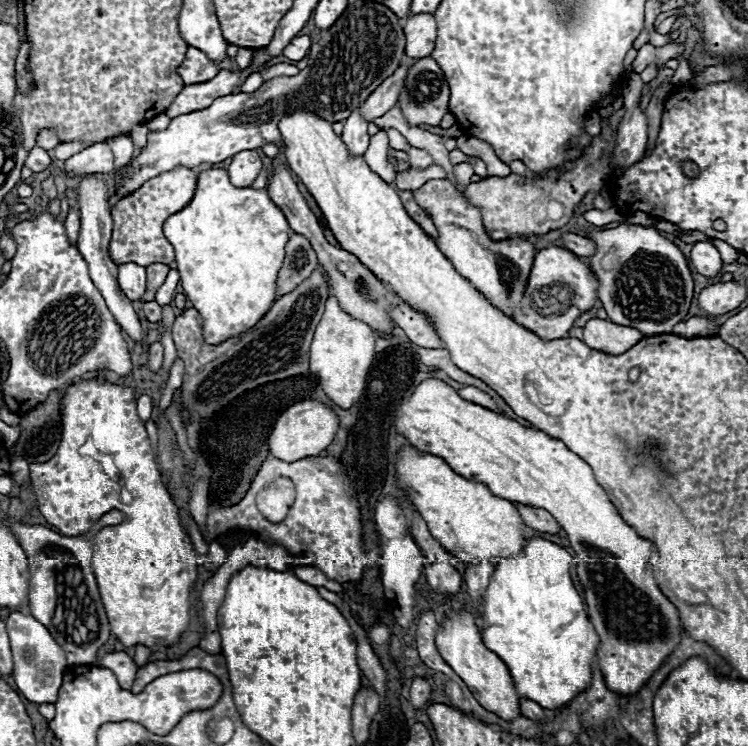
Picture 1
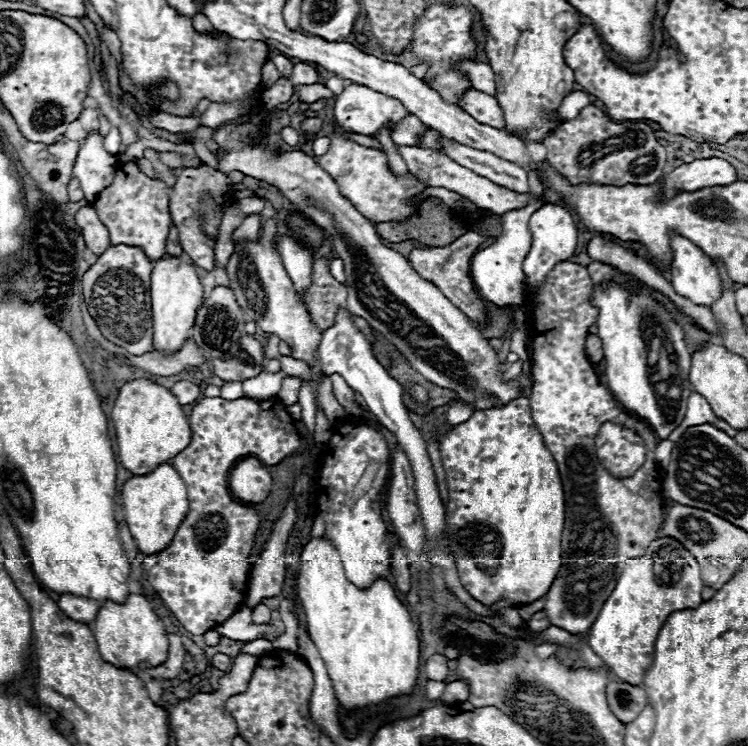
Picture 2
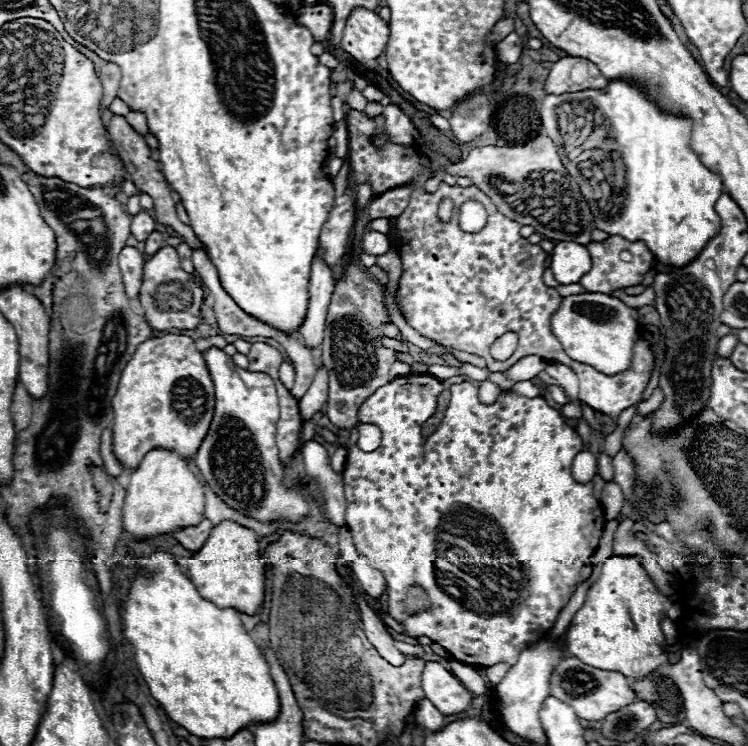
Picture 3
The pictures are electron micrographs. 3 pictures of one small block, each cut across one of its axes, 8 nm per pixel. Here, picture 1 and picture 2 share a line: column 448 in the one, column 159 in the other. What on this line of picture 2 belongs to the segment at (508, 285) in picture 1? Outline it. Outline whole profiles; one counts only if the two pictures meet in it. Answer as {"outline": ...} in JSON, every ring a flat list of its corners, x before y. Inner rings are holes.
{"outline":[[134,162,122,164,116,170,114,182,100,192,100,196,92,202,92,208,100,216,102,224,110,230,110,242,138,246,144,248,144,254,158,262,166,254,166,238,172,226,168,212,168,186,162,180,148,178,138,170]]}

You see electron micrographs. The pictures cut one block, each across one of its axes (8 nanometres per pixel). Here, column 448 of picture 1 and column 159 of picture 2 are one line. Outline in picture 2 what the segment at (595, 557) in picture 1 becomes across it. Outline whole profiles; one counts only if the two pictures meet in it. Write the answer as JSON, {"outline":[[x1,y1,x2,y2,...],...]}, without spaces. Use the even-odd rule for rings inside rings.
{"outline":[[146,378,126,382,120,388,112,408,112,422,116,428,120,464,136,476,150,474,160,464,170,462,176,454,182,452,182,448,192,442,188,416,184,414,176,396,168,388,158,386]]}

